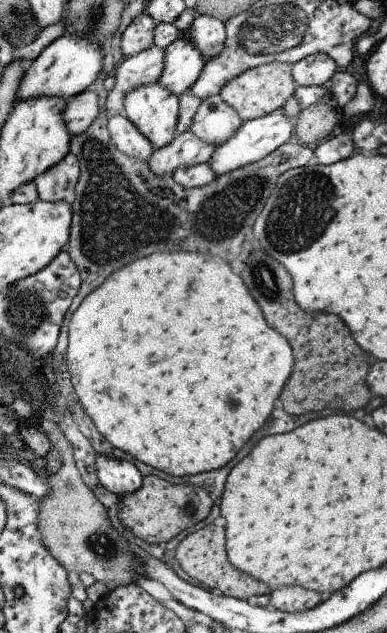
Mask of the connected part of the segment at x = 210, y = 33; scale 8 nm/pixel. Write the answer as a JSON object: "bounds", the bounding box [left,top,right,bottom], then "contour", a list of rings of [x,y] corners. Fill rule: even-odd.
{"bounds":[184,16,227,63],"contour":[[[211,16],[195,17],[184,34],[200,51],[205,63],[223,52],[227,41],[225,22]]]}

